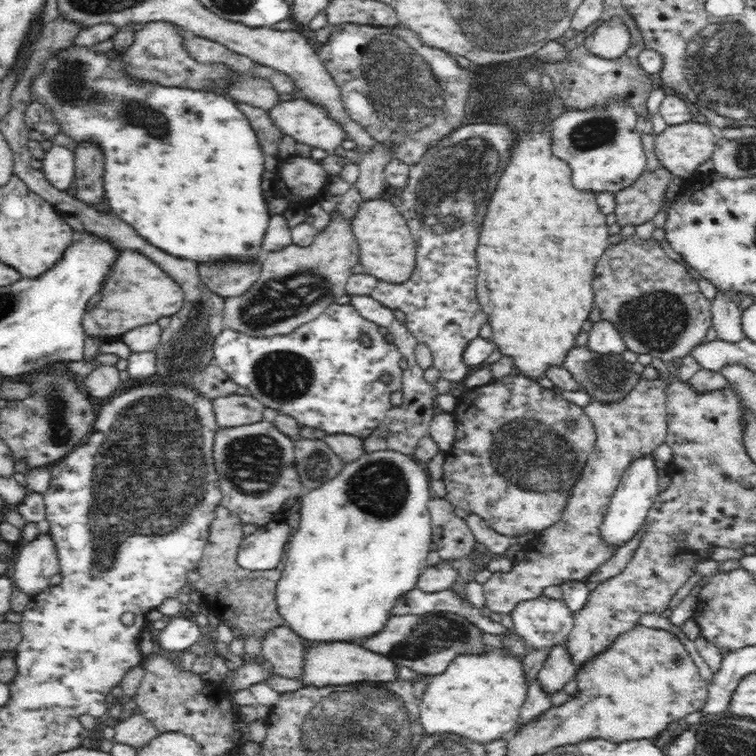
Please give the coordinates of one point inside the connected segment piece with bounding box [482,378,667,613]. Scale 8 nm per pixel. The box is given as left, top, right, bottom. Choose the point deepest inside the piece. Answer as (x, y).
(634, 427)

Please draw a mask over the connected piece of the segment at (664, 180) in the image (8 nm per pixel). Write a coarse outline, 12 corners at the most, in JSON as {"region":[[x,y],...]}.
{"region":[[644,169],[613,193],[615,223],[638,226],[656,216],[674,176]]}

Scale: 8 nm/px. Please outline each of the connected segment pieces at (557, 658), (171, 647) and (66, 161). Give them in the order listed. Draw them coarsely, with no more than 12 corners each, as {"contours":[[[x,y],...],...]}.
{"contours":[[[565,643],[548,648],[536,679],[552,694],[573,680]],[[168,617],[153,640],[166,652],[198,644],[203,634],[193,618]],[[52,145],[41,159],[42,174],[66,191],[75,178],[72,150]]]}

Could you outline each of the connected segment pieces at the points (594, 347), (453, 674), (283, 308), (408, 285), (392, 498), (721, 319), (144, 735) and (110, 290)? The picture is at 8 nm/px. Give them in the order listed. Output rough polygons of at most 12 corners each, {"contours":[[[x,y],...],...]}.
{"contours":[[[601,319],[588,332],[595,353],[627,349],[616,323]],[[500,648],[428,678],[424,735],[488,744],[520,719],[529,680]],[[351,218],[312,244],[263,252],[224,299],[228,329],[273,337],[347,294],[360,264]],[[458,127],[408,165],[402,310],[444,380],[487,316],[476,249],[514,128]],[[364,454],[301,496],[275,584],[308,644],[378,634],[427,567],[428,480]],[[718,291],[711,302],[716,339],[736,344],[746,336],[742,311]],[[144,715],[116,724],[112,741],[139,749],[160,732]],[[136,249],[120,251],[83,314],[130,330],[183,307],[181,285]]]}

